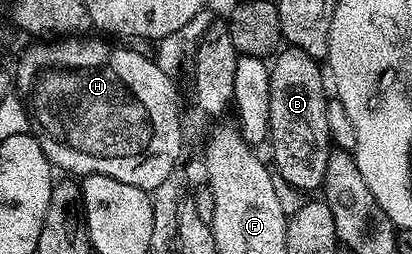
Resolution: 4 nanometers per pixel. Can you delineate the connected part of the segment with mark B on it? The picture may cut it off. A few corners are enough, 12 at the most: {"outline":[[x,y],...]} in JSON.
{"outline":[[285,48],[269,66],[268,145],[280,181],[325,184],[322,63]]}

